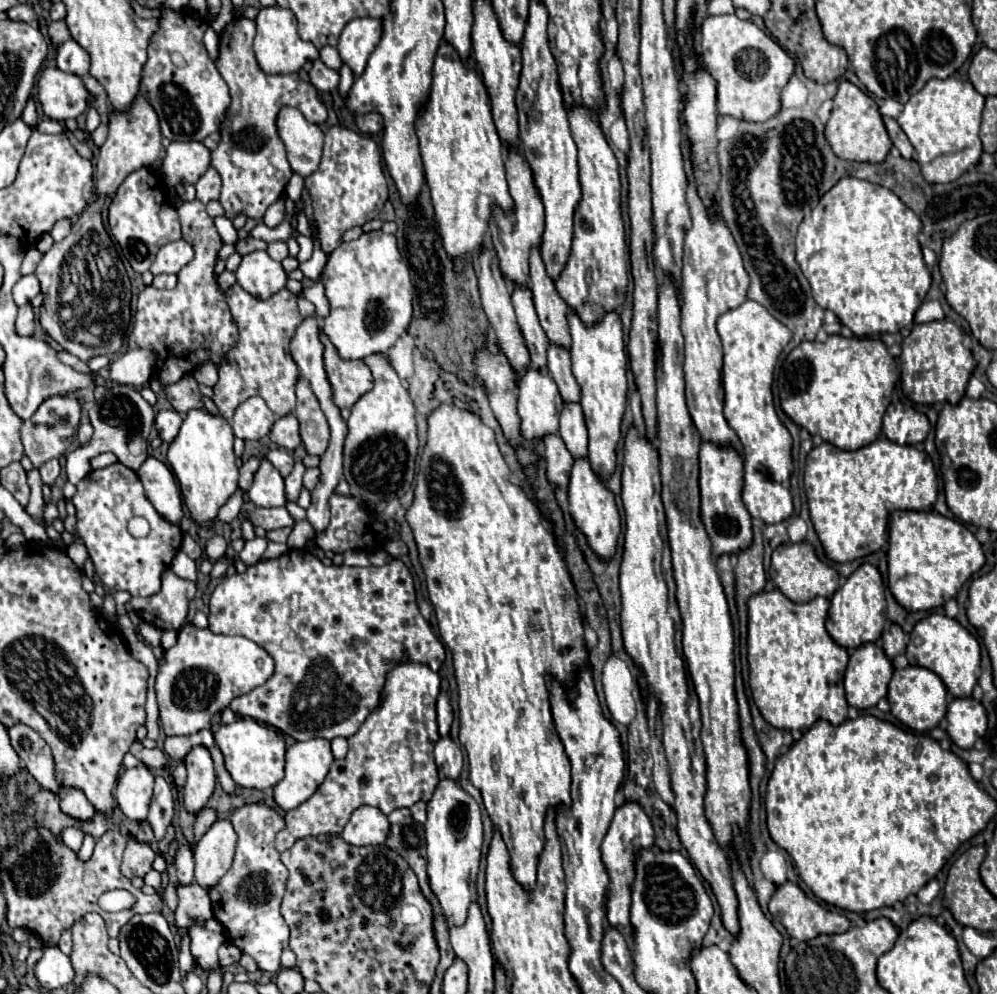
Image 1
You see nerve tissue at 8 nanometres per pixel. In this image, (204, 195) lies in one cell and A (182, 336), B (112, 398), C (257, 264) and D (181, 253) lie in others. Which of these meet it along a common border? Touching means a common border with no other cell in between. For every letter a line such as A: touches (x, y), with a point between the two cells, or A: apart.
A: touches (201, 200)
B: apart
C: apart
D: apart

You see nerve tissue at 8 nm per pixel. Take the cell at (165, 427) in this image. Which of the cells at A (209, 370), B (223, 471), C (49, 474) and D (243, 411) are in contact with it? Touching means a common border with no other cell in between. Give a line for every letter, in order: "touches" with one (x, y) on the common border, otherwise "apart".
A: apart
B: touches (178, 432)
C: apart
D: apart

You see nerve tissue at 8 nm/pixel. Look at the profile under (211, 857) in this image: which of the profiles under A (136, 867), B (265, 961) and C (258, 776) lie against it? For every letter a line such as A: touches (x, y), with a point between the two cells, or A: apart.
A: apart
B: touches (233, 855)
C: apart

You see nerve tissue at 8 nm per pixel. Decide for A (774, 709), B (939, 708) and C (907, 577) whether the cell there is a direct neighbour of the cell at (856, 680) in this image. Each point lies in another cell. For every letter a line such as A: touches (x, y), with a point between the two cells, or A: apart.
A: touches (842, 680)
B: touches (889, 683)
C: apart

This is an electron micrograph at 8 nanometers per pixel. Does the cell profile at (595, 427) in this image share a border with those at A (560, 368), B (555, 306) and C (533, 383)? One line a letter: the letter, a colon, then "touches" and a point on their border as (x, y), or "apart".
A: touches (573, 375)
B: touches (568, 329)
C: apart

